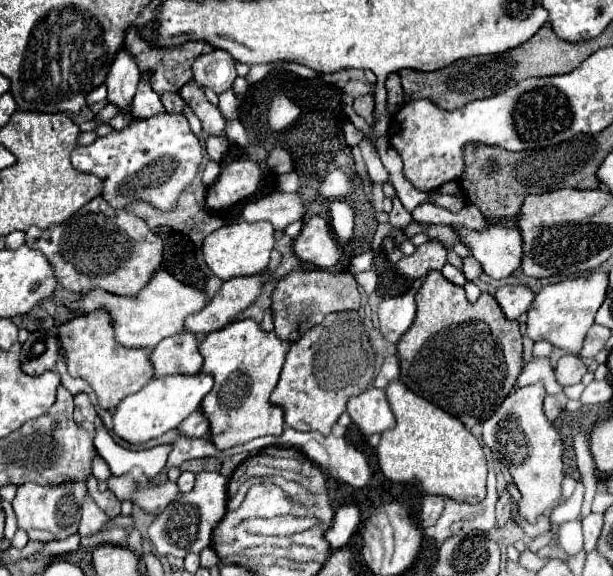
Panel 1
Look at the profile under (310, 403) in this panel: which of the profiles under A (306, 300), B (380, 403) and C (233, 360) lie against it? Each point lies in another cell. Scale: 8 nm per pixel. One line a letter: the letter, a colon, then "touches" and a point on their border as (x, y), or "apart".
A: touches (323, 319)
B: touches (355, 395)
C: touches (277, 383)

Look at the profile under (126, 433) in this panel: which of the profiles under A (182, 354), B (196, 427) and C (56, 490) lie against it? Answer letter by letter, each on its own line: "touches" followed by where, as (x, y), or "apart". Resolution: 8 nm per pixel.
A: touches (177, 373)
B: touches (187, 417)
C: apart

